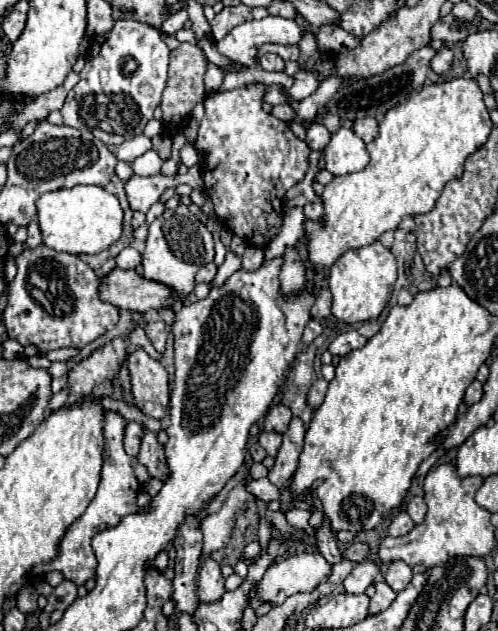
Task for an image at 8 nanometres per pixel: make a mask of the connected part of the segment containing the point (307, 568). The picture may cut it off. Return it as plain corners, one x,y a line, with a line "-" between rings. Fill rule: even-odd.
303,552
271,566
265,572
263,580
255,584
255,590
263,602
279,606
289,596
297,592
309,592
325,582
329,572
331,564
321,554

